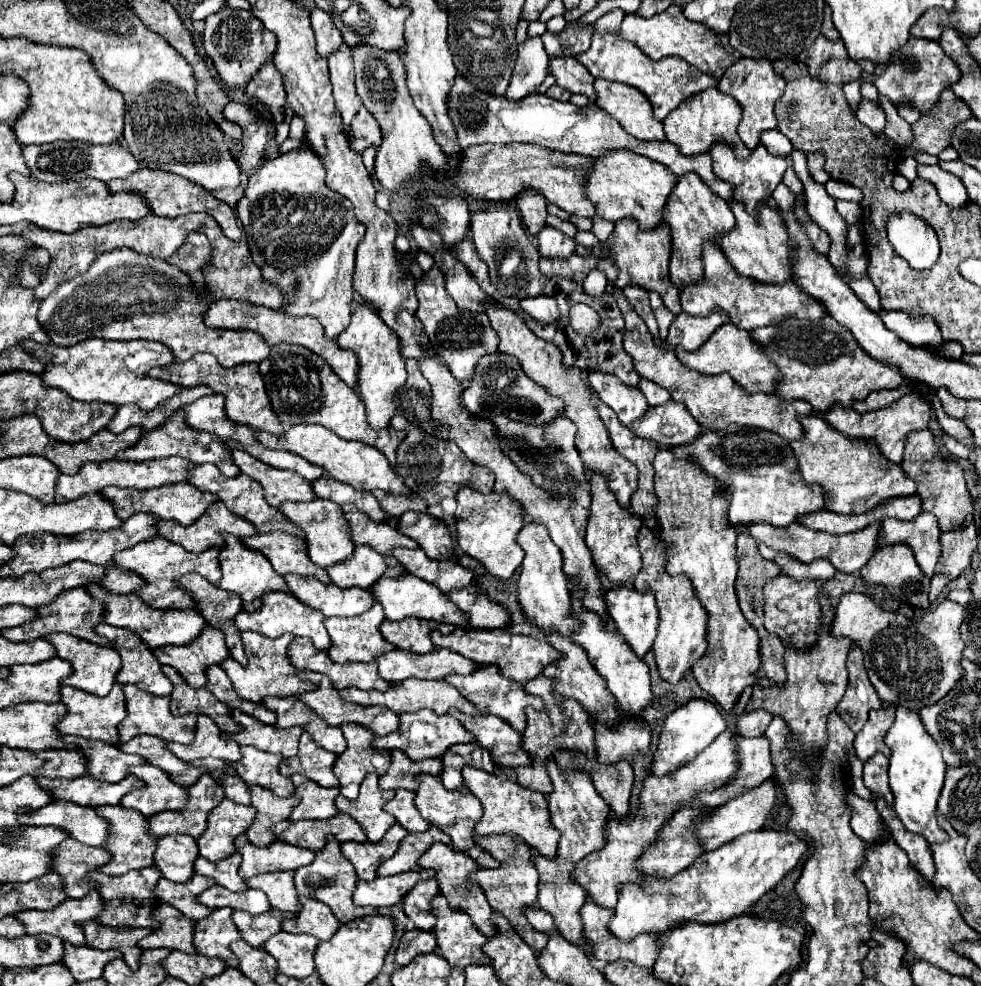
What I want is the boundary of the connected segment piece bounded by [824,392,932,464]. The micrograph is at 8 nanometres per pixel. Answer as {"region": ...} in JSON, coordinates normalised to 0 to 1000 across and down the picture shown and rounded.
{"region":[[[930,398],[930,400],[919,402],[915,408],[911,408],[905,414],[889,416],[889,418],[883,418],[883,420],[877,420],[871,414],[846,414],[840,420],[840,424],[846,428],[848,434],[852,434],[858,440],[877,442],[877,444],[891,444],[895,454],[897,454],[897,458],[905,467],[917,471],[917,467],[922,465],[919,458],[922,458],[922,446],[926,444],[926,438],[936,438],[936,436],[946,434],[948,420],[950,420],[948,408],[942,406],[940,402],[936,402],[936,398]]]}

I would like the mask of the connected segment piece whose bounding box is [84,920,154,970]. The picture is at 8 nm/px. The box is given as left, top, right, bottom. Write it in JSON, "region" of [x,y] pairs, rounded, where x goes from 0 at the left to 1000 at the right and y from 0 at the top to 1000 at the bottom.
{"region":[[[100,933],[86,935],[86,947],[90,953],[90,959],[102,961],[102,963],[122,963],[126,968],[128,978],[139,984],[143,980],[145,963],[141,955],[155,947],[155,941],[110,941],[108,937],[102,937]]]}

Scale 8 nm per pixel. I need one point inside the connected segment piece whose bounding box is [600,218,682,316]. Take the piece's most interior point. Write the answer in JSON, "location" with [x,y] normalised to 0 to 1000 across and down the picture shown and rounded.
{"location":[654,261]}

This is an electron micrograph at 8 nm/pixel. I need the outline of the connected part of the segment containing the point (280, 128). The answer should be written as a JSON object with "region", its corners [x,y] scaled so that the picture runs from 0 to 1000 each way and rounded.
{"region":[[[273,63],[265,69],[265,73],[261,73],[261,77],[257,77],[251,91],[257,101],[263,101],[273,108],[281,126],[281,142],[283,146],[287,146],[294,140],[296,122],[300,118],[298,110],[294,110],[287,75],[281,73],[281,67],[277,63]]]}

